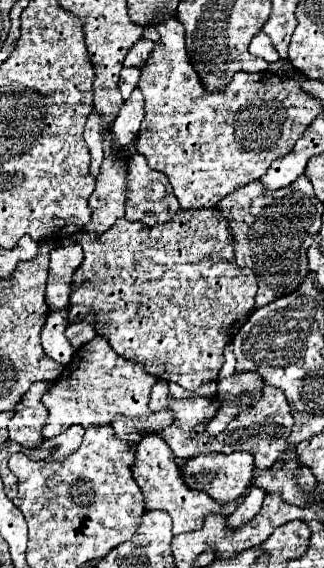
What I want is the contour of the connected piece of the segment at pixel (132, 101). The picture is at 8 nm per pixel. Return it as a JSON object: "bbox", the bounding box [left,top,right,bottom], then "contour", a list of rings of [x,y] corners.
{"bbox":[112,90,144,146],"contour":[[[134,90],[132,96],[120,108],[118,118],[114,120],[112,128],[114,128],[114,136],[118,138],[116,144],[128,146],[136,138],[142,118],[144,118],[144,98],[140,90]]]}

